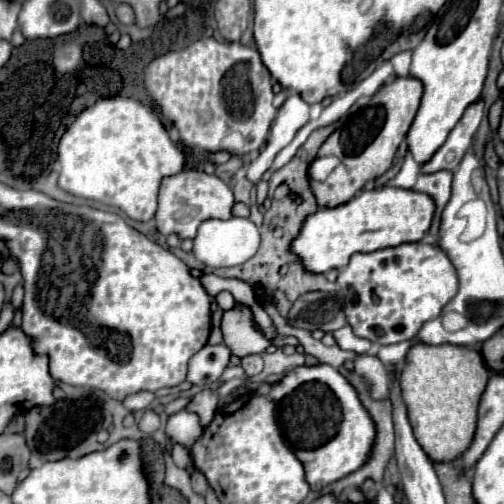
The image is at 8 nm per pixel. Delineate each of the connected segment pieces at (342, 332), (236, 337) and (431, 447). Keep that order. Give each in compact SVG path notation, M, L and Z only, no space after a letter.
M350 326L338 328L336 332L332 332L332 336L336 338L336 344L338 344L342 350L350 350L350 352L356 352L356 354L368 352L370 346L372 346L368 340L362 340L362 338L354 336L354 332L350 332Z
M238 304L236 308L224 312L222 334L224 344L238 358L244 358L248 354L262 354L270 346L270 340L266 340L260 332L254 330L252 310L244 304Z
M416 342L404 360L404 366L400 370L400 390L402 390L402 402L408 410L408 420L414 430L414 438L422 446L422 450L436 462L448 462L458 458L472 442L474 430L476 430L476 412L480 396L486 388L490 376L486 376L486 366L482 356L470 348L470 346L454 346L454 344L424 344Z

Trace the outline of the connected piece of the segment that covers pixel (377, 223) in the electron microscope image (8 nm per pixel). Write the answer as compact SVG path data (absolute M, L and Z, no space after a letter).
M374 188L362 190L346 204L334 208L320 208L310 214L298 236L290 242L290 250L300 258L310 274L326 274L328 270L344 268L352 254L374 252L382 248L400 246L404 242L418 242L430 228L434 216L434 202L414 190L402 188Z

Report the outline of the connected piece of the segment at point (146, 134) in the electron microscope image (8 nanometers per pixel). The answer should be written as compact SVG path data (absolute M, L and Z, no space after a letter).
M102 98L82 110L58 142L58 186L74 196L120 208L128 218L146 222L158 208L158 188L164 176L184 168L184 154L172 144L152 108L134 98Z

